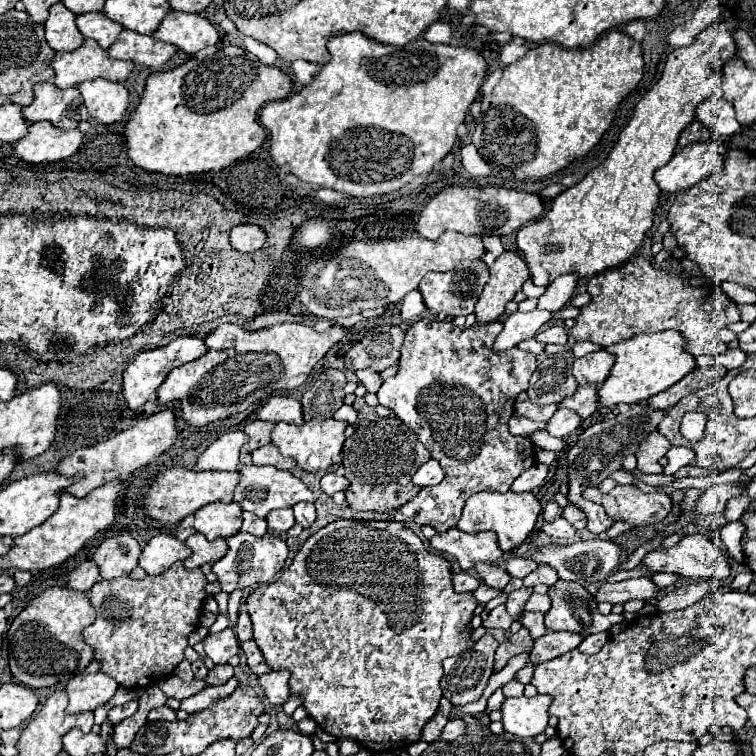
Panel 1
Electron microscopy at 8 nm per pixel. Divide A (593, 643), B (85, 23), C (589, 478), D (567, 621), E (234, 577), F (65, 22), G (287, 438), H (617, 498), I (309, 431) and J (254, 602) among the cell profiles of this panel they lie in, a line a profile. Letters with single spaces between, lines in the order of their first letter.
A
B
C
D
E
F
G I
H
J

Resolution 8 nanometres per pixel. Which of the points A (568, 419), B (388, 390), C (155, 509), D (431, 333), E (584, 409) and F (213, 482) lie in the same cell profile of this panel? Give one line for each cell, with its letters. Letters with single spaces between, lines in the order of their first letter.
A
B D
C F
E

